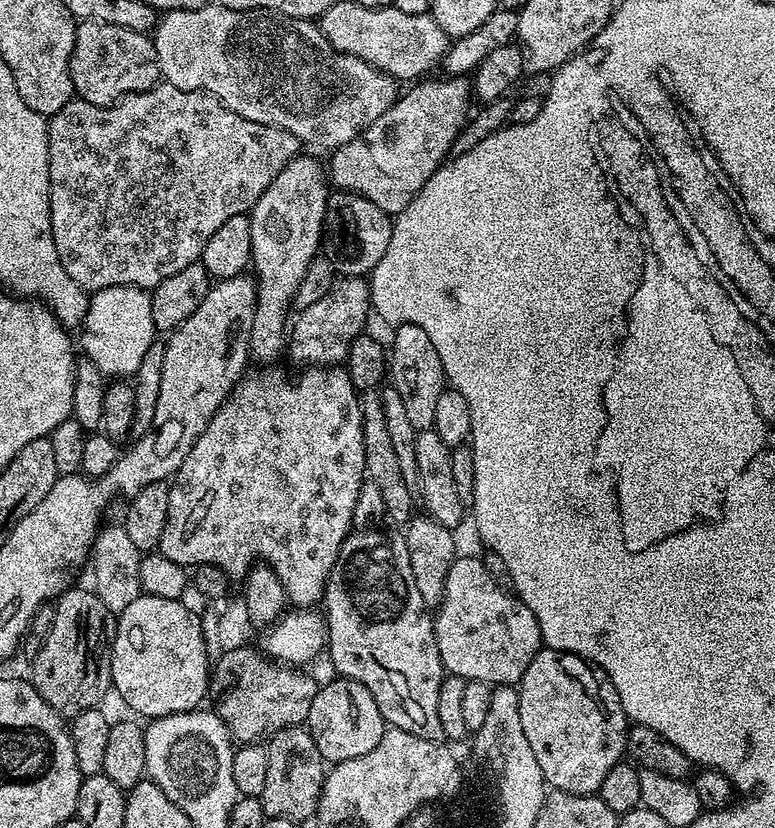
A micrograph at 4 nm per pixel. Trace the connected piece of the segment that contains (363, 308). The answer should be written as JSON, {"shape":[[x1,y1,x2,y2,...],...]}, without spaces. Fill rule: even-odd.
{"shape":[[349,276,347,278,340,278,335,281,332,288,329,290,324,297,320,298,318,302,314,303,312,306,306,306,305,308,299,309,298,315,300,317,293,319,290,324,290,339,287,341,286,344,286,352,287,355,292,355,292,360,296,364,304,364,300,366,340,366,347,361,348,358,348,351,350,350,350,346,354,342,354,338,356,336,361,335,365,331,364,323,368,320,368,312,370,316,370,309,372,308,372,290,367,279,361,278,359,276]]}

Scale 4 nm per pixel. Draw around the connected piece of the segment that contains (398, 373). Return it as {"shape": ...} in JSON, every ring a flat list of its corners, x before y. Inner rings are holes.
{"shape":[[397,324,393,332,396,333,392,336,392,348,390,344,386,356,391,387,398,390,411,424,418,430,431,429,438,394,442,394,446,387,442,358,438,358,438,350,434,350,434,342,430,342,422,326]]}

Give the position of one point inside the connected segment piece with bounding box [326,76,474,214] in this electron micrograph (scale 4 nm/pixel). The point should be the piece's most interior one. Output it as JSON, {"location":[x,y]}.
{"location":[394,157]}

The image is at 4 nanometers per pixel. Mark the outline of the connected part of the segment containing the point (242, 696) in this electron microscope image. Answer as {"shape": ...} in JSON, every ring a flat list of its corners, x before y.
{"shape":[[250,646,227,647,215,659,210,676,214,710,239,743,253,743,282,729,303,725,318,688,309,673,283,665]]}

